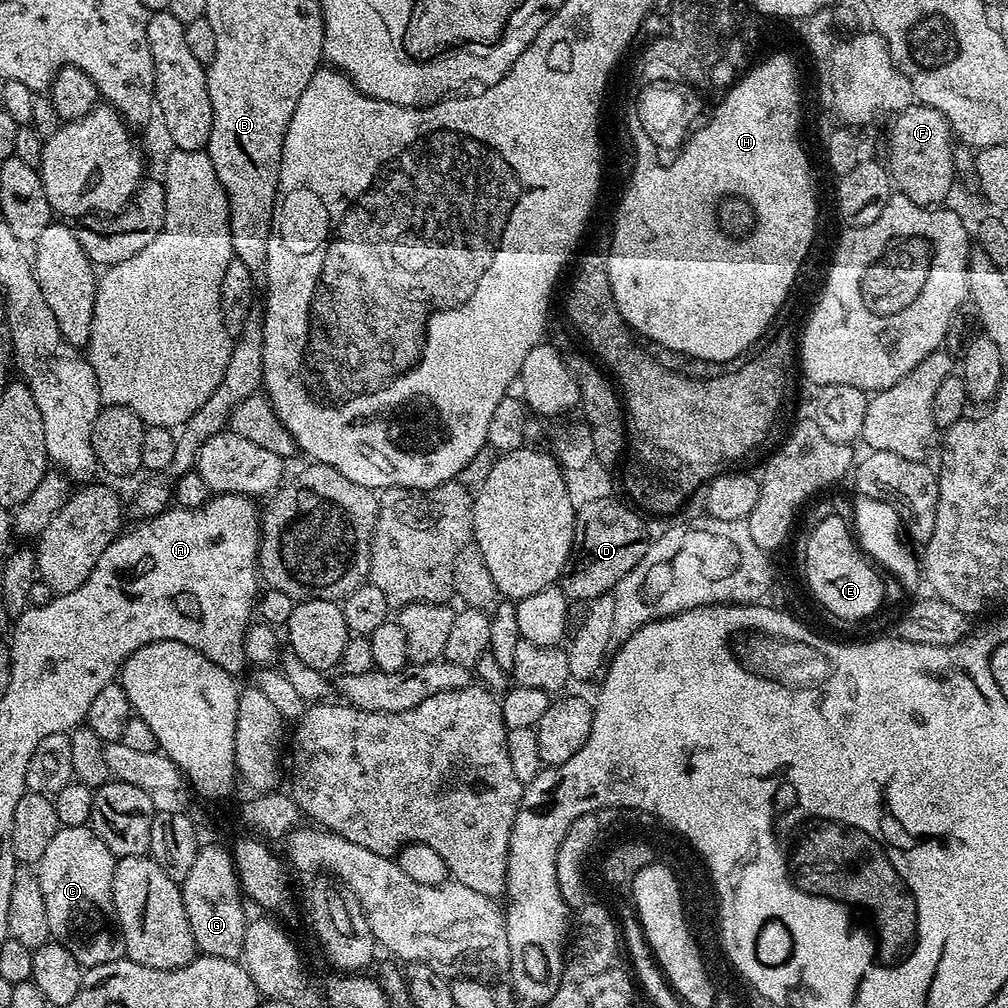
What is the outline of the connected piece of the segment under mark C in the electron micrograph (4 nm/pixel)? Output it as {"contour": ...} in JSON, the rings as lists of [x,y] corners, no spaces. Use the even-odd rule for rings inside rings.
{"contour":[[[61,827],[54,834],[46,854],[42,854],[38,875],[42,886],[42,899],[46,901],[46,918],[52,936],[63,941],[66,950],[74,954],[85,969],[119,960],[122,956],[122,940],[114,927],[112,906],[112,879],[117,857],[101,842],[91,827]]]}

